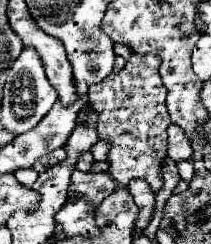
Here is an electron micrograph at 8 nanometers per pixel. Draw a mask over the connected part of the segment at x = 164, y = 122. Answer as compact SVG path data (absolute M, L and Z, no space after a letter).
M133 54L121 72L109 74L105 80L89 88L89 102L99 112L99 138L111 142L111 178L123 186L133 178L143 178L153 192L163 188L161 164L167 154L167 126L171 124L165 106L167 90L159 78L159 64L157 56Z

